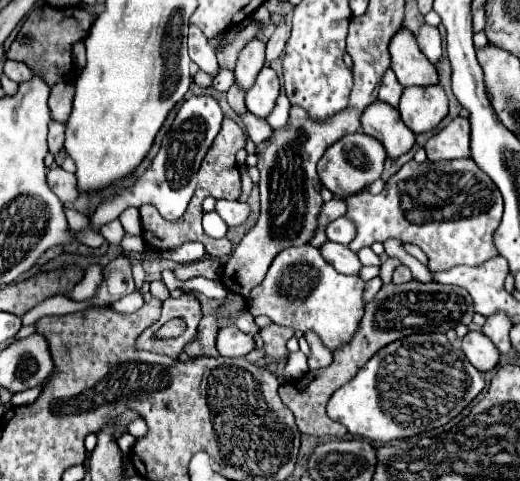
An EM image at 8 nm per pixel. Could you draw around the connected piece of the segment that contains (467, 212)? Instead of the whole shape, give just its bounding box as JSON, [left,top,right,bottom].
[345,157,503,271]

